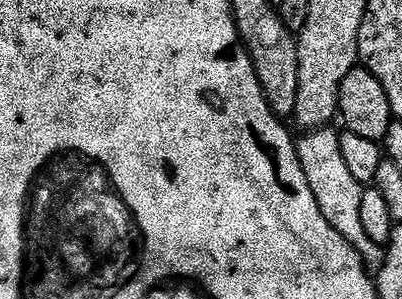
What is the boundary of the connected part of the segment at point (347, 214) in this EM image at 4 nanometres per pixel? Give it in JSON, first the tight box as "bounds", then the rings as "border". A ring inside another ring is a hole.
{"bounds":[296,127,386,275],"border":[[[334,127],[311,129],[301,136],[296,141],[300,167],[304,167],[304,179],[308,179],[308,187],[312,189],[312,195],[316,195],[316,203],[324,219],[328,219],[333,229],[340,231],[344,240],[361,254],[367,273],[377,275],[384,267],[386,250],[381,244],[378,246],[366,230],[366,221],[362,218],[364,186],[355,179],[352,171],[348,171],[348,163],[344,163],[339,130],[334,130]]]}

